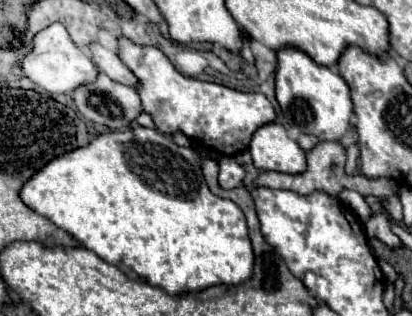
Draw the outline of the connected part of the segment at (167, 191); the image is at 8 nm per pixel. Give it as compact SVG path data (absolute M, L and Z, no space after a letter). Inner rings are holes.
M156 129L106 131L74 151L62 153L36 171L20 189L22 201L70 233L82 247L94 251L106 263L122 269L130 279L162 287L170 295L200 291L212 285L238 285L250 279L254 253L246 217L236 203L216 197L202 177L198 153L180 147L172 137Z

